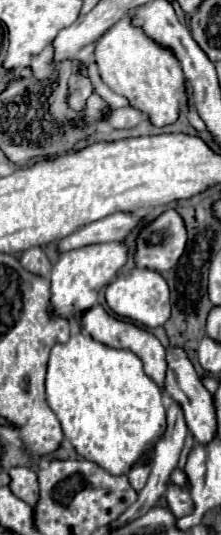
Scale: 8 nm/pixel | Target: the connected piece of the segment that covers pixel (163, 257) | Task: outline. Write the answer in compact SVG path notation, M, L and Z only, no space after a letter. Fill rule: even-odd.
M165 210L159 218L145 224L137 236L135 266L157 272L171 270L183 256L187 246L187 230L177 210Z

